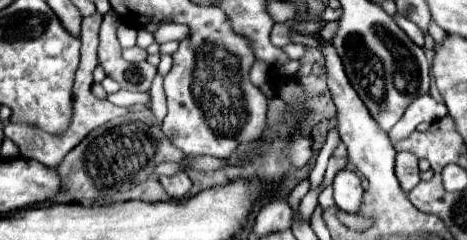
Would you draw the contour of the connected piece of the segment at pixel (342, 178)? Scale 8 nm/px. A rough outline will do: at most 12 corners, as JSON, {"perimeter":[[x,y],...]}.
{"perimeter":[[337,171],[335,203],[357,213],[363,193],[357,173]]}

